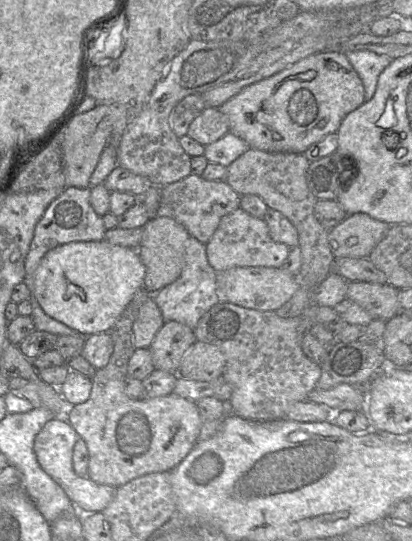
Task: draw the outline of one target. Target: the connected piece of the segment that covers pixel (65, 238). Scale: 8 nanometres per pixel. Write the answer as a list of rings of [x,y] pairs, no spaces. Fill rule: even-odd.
[[[66,187],[61,195],[51,202],[35,226],[33,239],[25,258],[25,282],[31,292],[30,303],[39,303],[34,296],[34,275],[40,261],[53,248],[69,242],[99,241],[105,238],[106,228],[101,216],[93,209],[90,202],[91,189]]]

